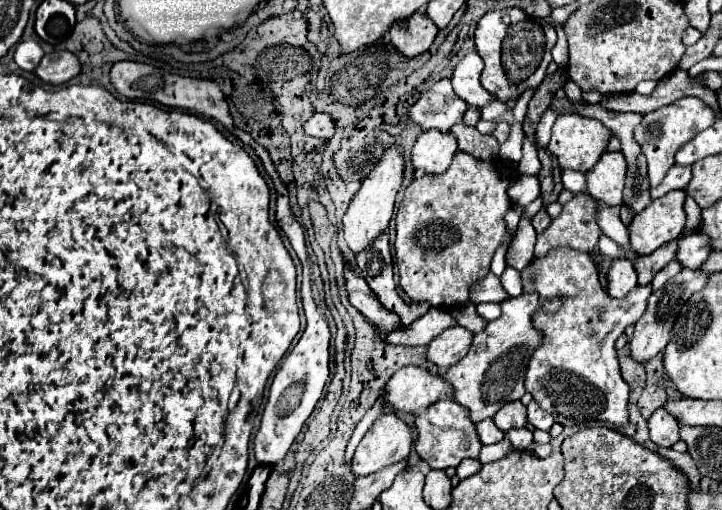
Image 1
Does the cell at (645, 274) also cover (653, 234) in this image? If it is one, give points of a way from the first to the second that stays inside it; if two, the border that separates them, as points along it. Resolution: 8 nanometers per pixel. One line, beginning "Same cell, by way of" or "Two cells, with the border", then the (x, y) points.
Two cells, with the border (637, 256), (651, 255), (652, 253), (655, 253), (656, 249), (659, 249), (662, 245), (668, 244), (670, 243), (670, 241), (677, 240)

